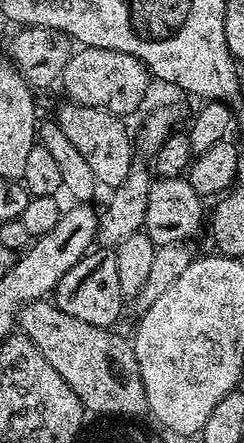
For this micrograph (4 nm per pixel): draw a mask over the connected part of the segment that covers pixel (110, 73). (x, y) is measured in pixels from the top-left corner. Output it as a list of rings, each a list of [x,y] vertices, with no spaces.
[[[87,46],[78,49],[67,60],[67,68],[63,68],[59,86],[65,89],[65,98],[78,102],[80,106],[90,106],[106,110],[108,114],[126,116],[133,114],[141,106],[145,93],[149,90],[151,75],[141,61],[127,52],[115,52],[111,48],[95,48]]]

